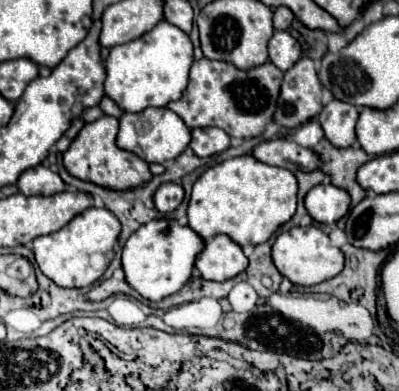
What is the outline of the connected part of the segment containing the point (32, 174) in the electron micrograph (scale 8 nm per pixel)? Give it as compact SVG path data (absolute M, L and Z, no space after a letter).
M42 164L24 170L20 174L16 186L24 196L38 196L38 194L50 196L50 194L58 194L64 190L62 178Z

